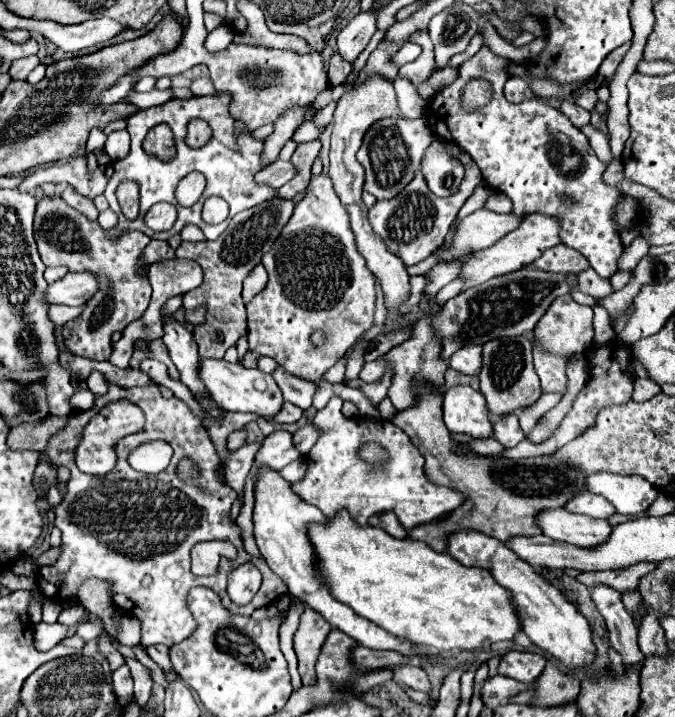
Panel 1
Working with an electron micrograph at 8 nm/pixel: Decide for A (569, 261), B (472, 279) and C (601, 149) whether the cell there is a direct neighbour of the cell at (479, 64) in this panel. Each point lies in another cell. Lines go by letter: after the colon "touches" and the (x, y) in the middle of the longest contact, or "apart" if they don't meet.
A: touches (577, 250)
B: touches (548, 214)
C: touches (591, 147)

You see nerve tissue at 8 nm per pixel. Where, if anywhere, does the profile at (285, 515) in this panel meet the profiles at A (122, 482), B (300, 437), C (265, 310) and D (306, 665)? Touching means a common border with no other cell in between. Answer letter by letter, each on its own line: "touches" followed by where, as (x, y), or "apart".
A: touches (275, 573)
B: apart
C: apart
D: touches (320, 615)

